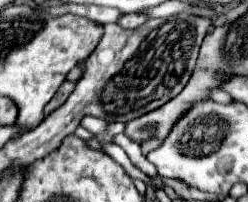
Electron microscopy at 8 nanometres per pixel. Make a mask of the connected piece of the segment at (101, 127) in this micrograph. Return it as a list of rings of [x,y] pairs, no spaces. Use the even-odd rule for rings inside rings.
[[[86,115],[82,117],[80,121],[82,127],[86,127],[90,133],[98,135],[98,133],[106,133],[108,131],[108,121],[106,119],[98,119],[98,117],[92,117],[92,115]]]

